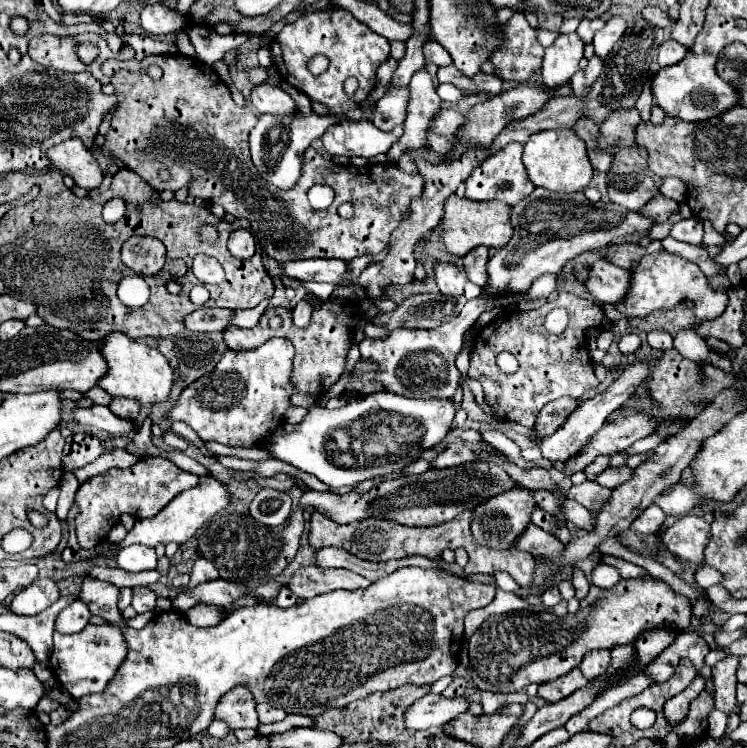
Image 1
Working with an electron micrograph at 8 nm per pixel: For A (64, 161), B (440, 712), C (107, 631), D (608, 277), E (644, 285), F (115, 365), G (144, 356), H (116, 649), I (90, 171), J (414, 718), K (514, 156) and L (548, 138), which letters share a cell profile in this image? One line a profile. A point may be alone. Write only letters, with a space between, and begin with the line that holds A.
A I
B J
C H
D
E
F G
K
L

